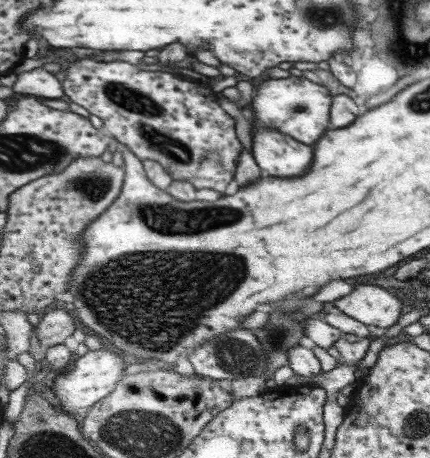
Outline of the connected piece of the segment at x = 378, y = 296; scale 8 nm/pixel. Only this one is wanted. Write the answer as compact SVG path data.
M357 286L345 298L333 302L343 314L363 324L387 329L401 316L401 302L383 288Z

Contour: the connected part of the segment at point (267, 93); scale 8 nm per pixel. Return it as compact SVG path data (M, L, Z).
M289 75L286 78L269 78L261 82L249 105L253 110L252 126L273 128L281 134L291 136L297 142L313 144L323 132L331 128L329 110L332 106L332 96L329 90L303 76Z

